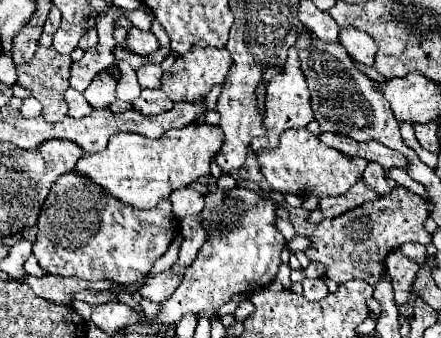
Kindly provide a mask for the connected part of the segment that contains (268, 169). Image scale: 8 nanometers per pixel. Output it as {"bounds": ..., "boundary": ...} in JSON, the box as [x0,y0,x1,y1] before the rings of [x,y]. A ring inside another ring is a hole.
{"bounds":[258,128,368,196],"boundary":[[[306,128],[286,130],[280,138],[280,146],[276,150],[262,150],[258,154],[258,164],[266,180],[274,190],[282,194],[296,196],[338,196],[350,190],[354,182],[362,176],[362,170],[368,166],[368,160],[362,158],[346,158],[338,154],[338,150],[320,142],[320,138]]]}

